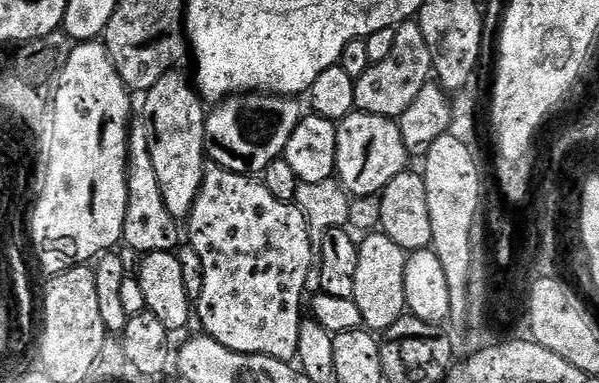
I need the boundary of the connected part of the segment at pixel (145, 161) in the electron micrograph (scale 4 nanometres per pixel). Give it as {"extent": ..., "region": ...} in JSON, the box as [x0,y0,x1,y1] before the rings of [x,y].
{"extent":[123,120,182,256],"region":[[[139,120],[133,121],[128,127],[128,195],[123,245],[136,250],[141,256],[167,250],[175,251],[182,242],[181,227],[179,230],[176,226],[179,226],[178,220],[170,216],[166,202],[162,200],[162,188],[158,185],[158,175],[154,173],[146,128],[142,128]]]}

